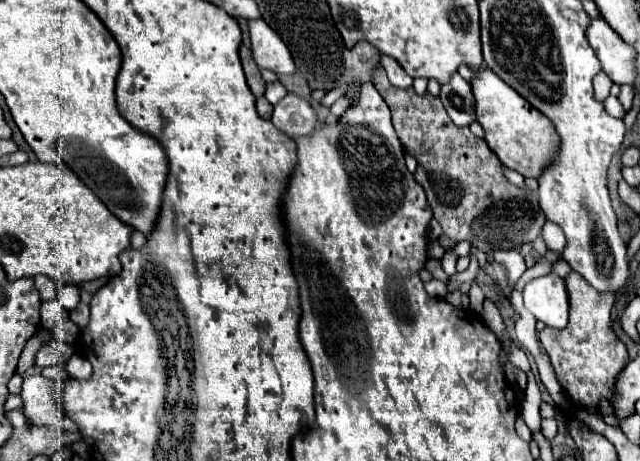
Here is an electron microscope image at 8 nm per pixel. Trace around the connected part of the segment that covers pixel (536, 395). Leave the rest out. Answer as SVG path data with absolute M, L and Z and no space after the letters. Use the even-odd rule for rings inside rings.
M526 373L528 388L524 391L524 400L521 405L521 418L526 422L531 432L541 431L540 405L542 403L540 389L535 380L534 374Z

